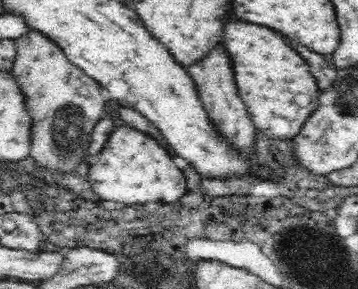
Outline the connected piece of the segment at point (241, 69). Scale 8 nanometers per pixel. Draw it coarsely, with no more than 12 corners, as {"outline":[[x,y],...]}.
{"outline":[[226,21],[252,123],[289,140],[320,93],[272,27]]}

